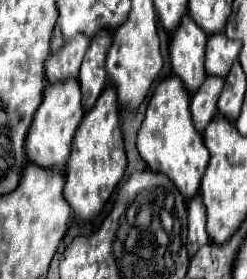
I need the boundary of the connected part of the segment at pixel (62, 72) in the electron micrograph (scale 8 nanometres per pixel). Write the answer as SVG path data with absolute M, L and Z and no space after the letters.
M77 34L73 40L65 42L65 46L45 62L47 80L53 84L53 82L63 82L67 78L77 78L87 48L89 48L89 38L83 34Z

